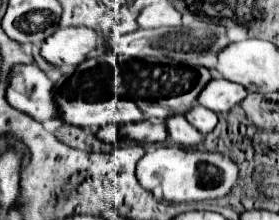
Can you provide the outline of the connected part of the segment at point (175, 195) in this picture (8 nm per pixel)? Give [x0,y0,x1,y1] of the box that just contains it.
[137,147,239,201]

